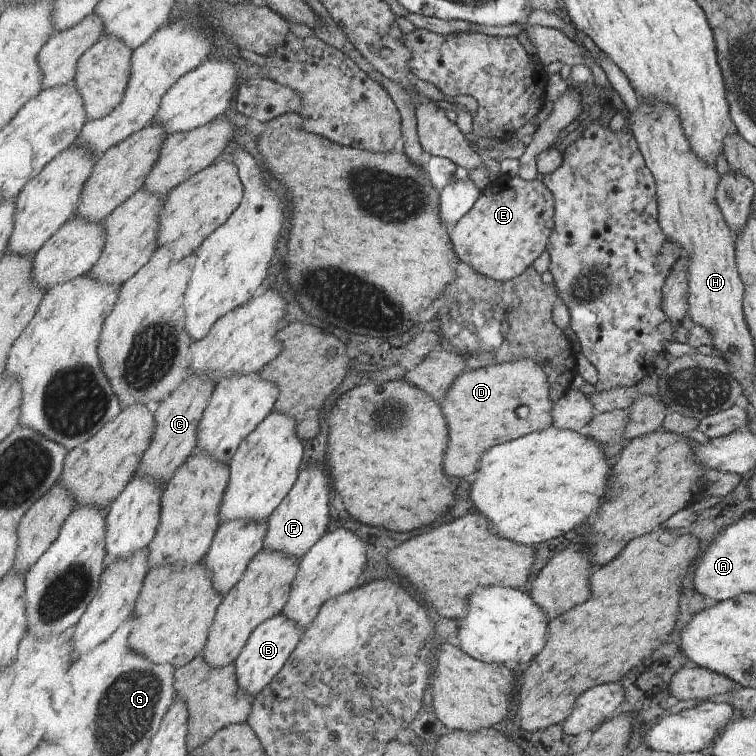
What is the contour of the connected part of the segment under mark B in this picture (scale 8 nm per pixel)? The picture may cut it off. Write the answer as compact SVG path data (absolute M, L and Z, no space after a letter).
M283 611L265 620L263 624L259 624L235 661L241 688L245 688L245 692L249 692L251 696L259 696L289 662L289 658L299 646L304 634L305 630L293 620L289 620L289 616L285 616Z

